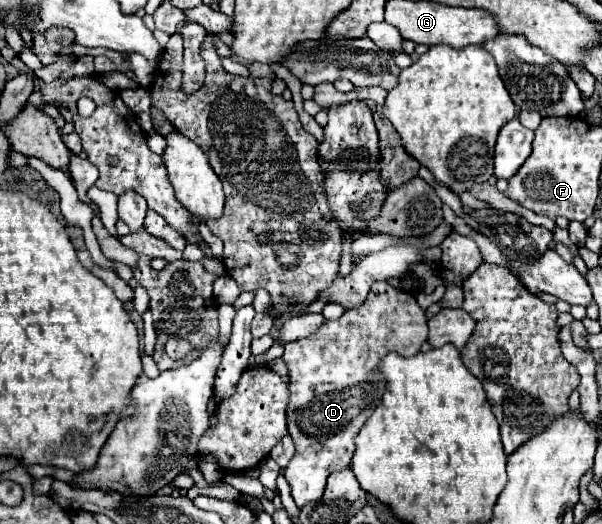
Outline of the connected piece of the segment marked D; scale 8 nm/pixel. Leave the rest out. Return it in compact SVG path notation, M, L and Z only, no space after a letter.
M374 282L362 306L346 310L338 320L324 320L322 326L312 336L284 346L284 362L290 374L290 402L286 408L286 422L288 432L296 444L296 454L286 466L284 476L292 486L292 498L298 508L302 508L308 502L318 502L324 494L326 478L332 472L350 466L352 454L356 450L354 436L360 432L366 418L374 412L374 406L378 406L386 390L384 376L376 372L380 360L388 352L396 352L400 356L418 354L426 336L428 336L426 314L418 306L414 296L392 288L388 282Z

